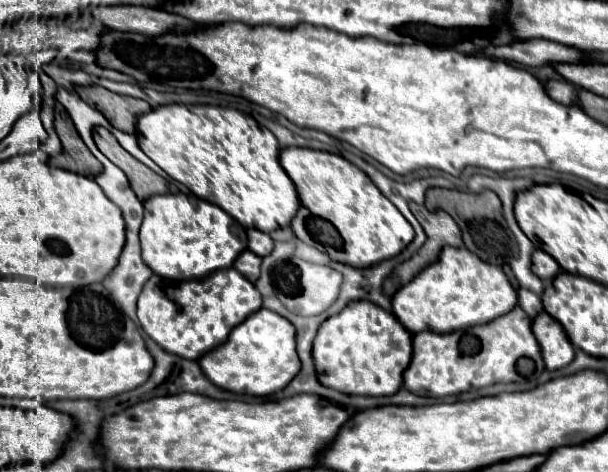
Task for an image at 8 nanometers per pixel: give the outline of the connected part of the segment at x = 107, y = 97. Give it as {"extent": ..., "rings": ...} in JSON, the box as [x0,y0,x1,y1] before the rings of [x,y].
{"extent":[76,85,152,135],"rings":[[[92,85],[92,87],[76,87],[80,91],[80,97],[86,103],[92,103],[116,129],[124,133],[136,135],[136,121],[142,113],[152,111],[152,107],[144,99],[134,99],[134,97],[122,97],[116,95],[104,87]]]}

